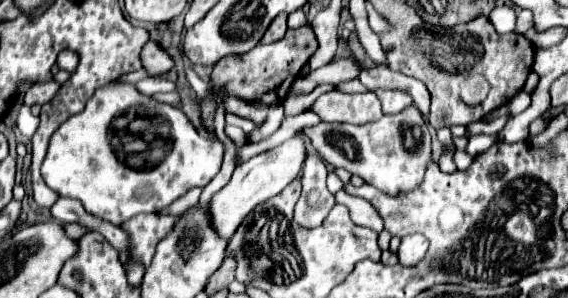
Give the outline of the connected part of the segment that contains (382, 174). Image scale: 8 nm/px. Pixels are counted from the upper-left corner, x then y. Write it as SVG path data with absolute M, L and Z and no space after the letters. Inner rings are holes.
M414 105L396 115L384 115L370 125L318 123L314 127L304 127L302 131L328 165L344 167L386 195L416 191L424 181L428 163L432 161L428 123L422 119L420 111ZM414 129L418 135L414 135Z

